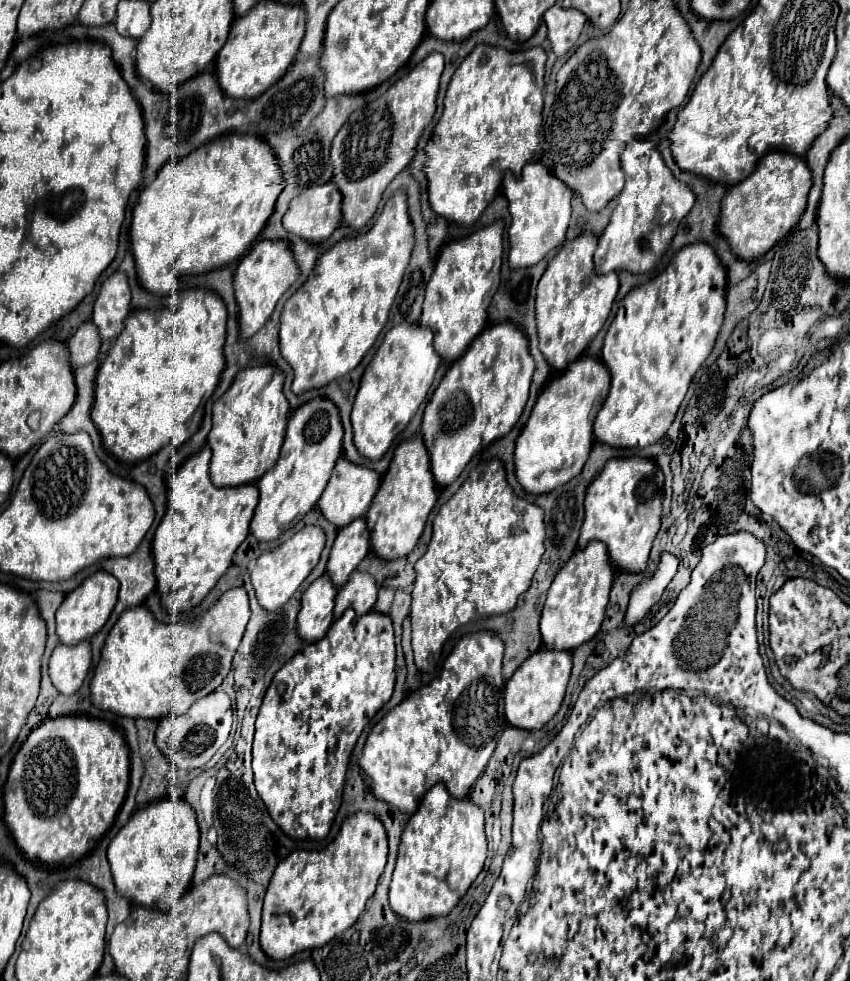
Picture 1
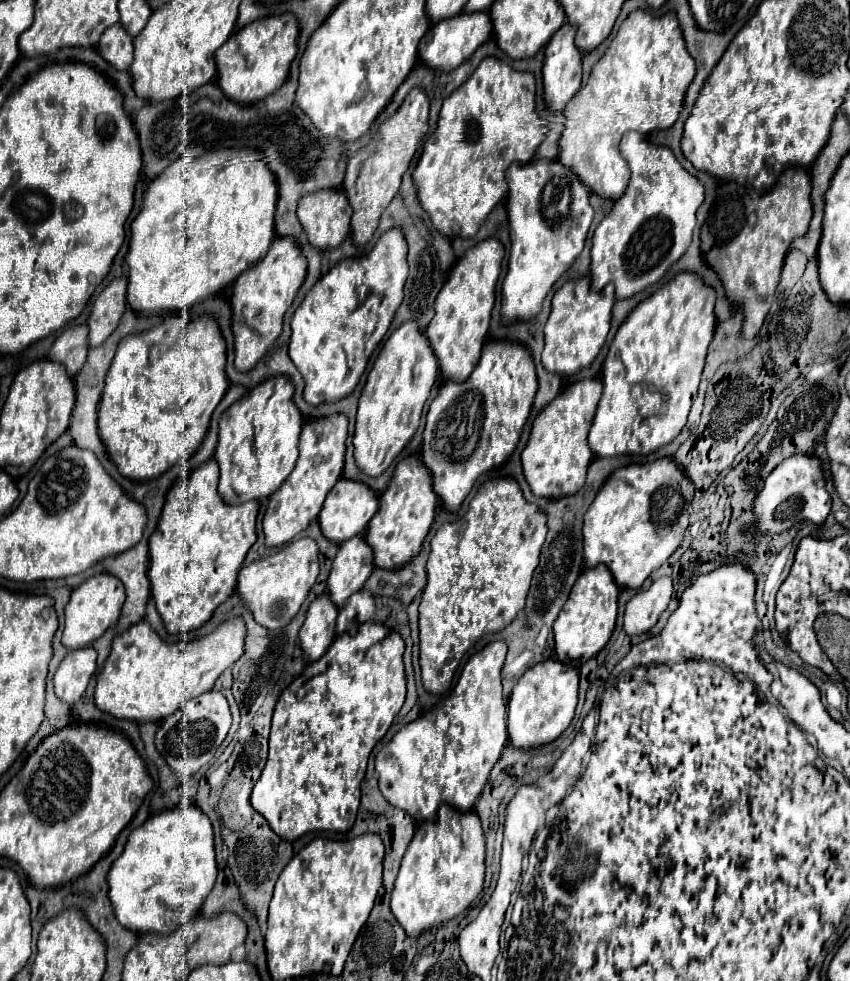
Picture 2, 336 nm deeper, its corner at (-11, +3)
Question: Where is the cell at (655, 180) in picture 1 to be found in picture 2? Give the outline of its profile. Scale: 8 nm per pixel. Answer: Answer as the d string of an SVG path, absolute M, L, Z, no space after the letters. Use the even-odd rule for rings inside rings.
M625 135L625 139L633 139L627 149L631 153L625 153L631 163L631 181L593 233L589 271L591 291L601 291L607 283L613 283L617 299L629 299L657 283L687 251L695 211L703 201L703 185L679 165L669 147L651 145L639 135Z

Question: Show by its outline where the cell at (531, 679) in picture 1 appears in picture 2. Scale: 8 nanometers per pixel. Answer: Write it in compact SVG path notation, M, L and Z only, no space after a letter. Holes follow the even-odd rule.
M547 659L531 669L515 685L507 705L509 743L517 749L533 749L555 741L569 725L577 707L579 673L557 659Z

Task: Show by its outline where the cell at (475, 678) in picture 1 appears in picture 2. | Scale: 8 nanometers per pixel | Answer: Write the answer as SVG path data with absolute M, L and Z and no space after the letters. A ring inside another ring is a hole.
M503 641L489 643L475 653L461 671L457 689L435 709L423 713L409 725L405 725L377 755L375 765L379 773L379 789L385 799L413 815L417 821L429 821L437 815L441 803L457 807L457 811L469 811L483 791L489 773L503 749L507 747L507 703L501 695L501 667L505 661L507 647Z

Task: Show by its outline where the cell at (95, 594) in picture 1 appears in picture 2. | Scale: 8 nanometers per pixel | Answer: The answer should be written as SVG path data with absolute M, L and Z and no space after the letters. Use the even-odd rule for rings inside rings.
M99 573L89 577L85 583L73 589L71 599L65 607L65 629L63 629L63 645L67 649L81 649L99 639L115 621L119 619L121 607L125 601L123 583L109 573Z

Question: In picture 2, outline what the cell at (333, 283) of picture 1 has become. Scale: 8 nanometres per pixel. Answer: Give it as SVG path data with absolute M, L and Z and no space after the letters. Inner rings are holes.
M393 227L379 237L375 247L365 257L361 257L359 261L357 259L339 261L307 293L305 301L295 309L291 317L289 357L293 359L293 363L303 375L305 381L303 397L309 405L339 401L355 389L359 377L367 369L371 353L389 331L393 315L401 305L405 279L407 279L407 243L403 231L399 227Z

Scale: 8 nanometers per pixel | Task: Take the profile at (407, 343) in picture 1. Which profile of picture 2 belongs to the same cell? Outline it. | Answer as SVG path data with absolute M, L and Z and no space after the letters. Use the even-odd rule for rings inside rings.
M403 323L383 343L359 399L353 435L355 465L365 475L379 477L411 441L421 423L421 413L431 395L437 375L437 359L429 347L427 337L423 337L423 333L419 331L417 323Z

